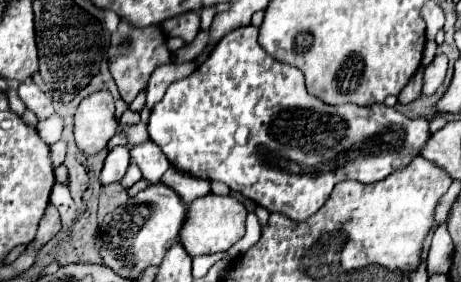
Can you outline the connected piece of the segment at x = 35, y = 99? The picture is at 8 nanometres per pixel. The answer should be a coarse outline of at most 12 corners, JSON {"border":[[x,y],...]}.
{"border":[[31,81],[19,85],[21,101],[37,121],[55,113],[51,97]]}

